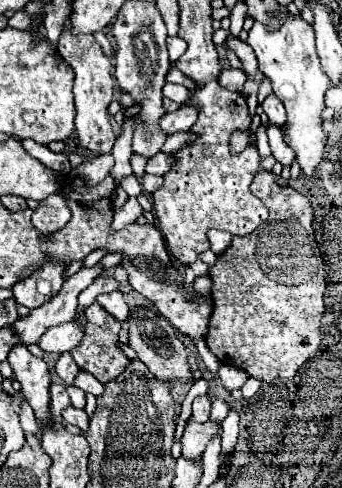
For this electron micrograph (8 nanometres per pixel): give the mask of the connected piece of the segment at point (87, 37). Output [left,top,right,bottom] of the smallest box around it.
[57,20,115,154]

